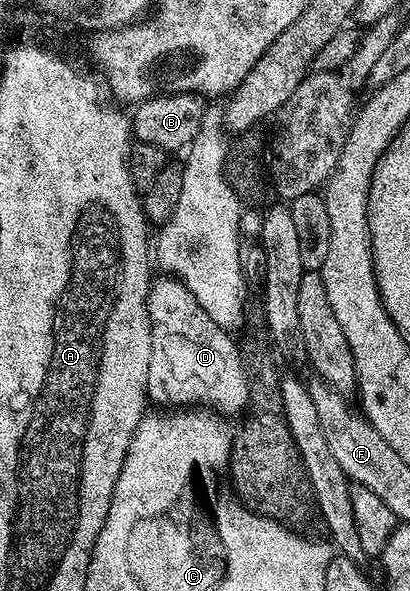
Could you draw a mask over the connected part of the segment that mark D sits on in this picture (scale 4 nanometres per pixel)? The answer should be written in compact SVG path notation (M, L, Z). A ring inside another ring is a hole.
M154 279L149 286L151 366L147 366L148 399L157 404L206 404L214 408L209 409L214 413L240 413L249 403L249 387L238 341L215 326L215 322L207 318L207 310L203 310L191 292L177 280L160 279Z

